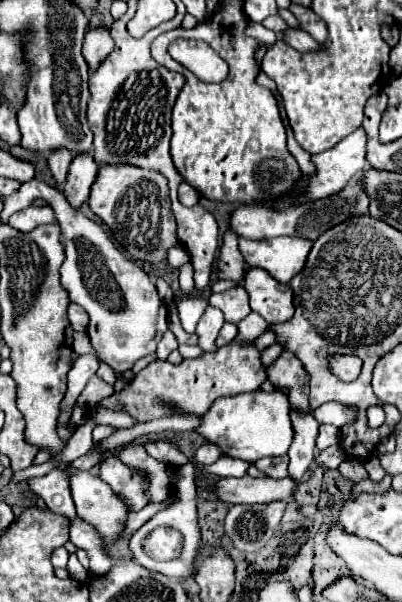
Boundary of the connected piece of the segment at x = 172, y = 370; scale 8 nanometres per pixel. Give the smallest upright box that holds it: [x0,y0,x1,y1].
[103,313,267,421]

